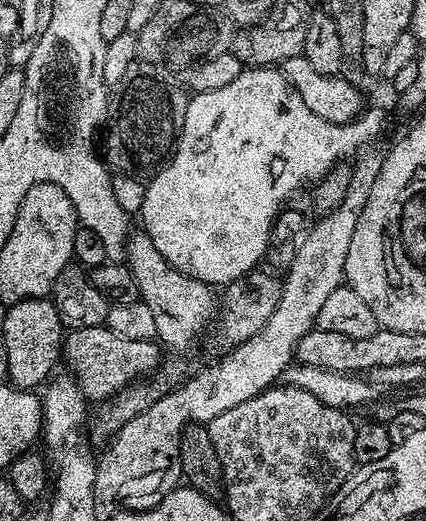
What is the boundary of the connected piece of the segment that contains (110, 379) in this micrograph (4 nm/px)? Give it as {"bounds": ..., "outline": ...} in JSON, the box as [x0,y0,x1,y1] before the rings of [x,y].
{"bounds":[62,325,161,404],"outline":[[[102,325],[68,330],[62,347],[62,358],[65,363],[68,361],[73,374],[71,377],[83,390],[89,403],[99,404],[131,386],[141,376],[151,375],[160,362],[159,349],[161,347],[155,341],[122,340],[122,336],[114,336],[107,325]]]}

